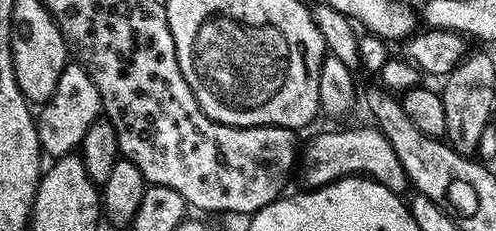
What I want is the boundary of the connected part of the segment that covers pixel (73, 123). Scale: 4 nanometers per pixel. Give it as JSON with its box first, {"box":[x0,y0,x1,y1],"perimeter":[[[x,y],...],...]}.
{"box":[38,64,103,160],"perimeter":[[[77,64],[68,65],[57,84],[57,92],[38,111],[39,144],[44,155],[52,154],[58,160],[74,155],[82,147],[85,136],[89,136],[89,128],[100,121],[103,114],[101,92],[97,92],[97,84],[89,80],[89,76]]]}

